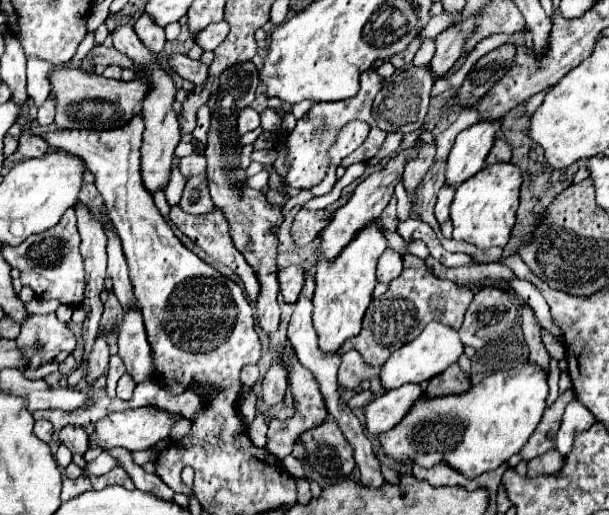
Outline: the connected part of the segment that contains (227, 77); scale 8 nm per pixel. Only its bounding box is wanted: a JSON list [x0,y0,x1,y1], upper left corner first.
[205,60,283,334]

